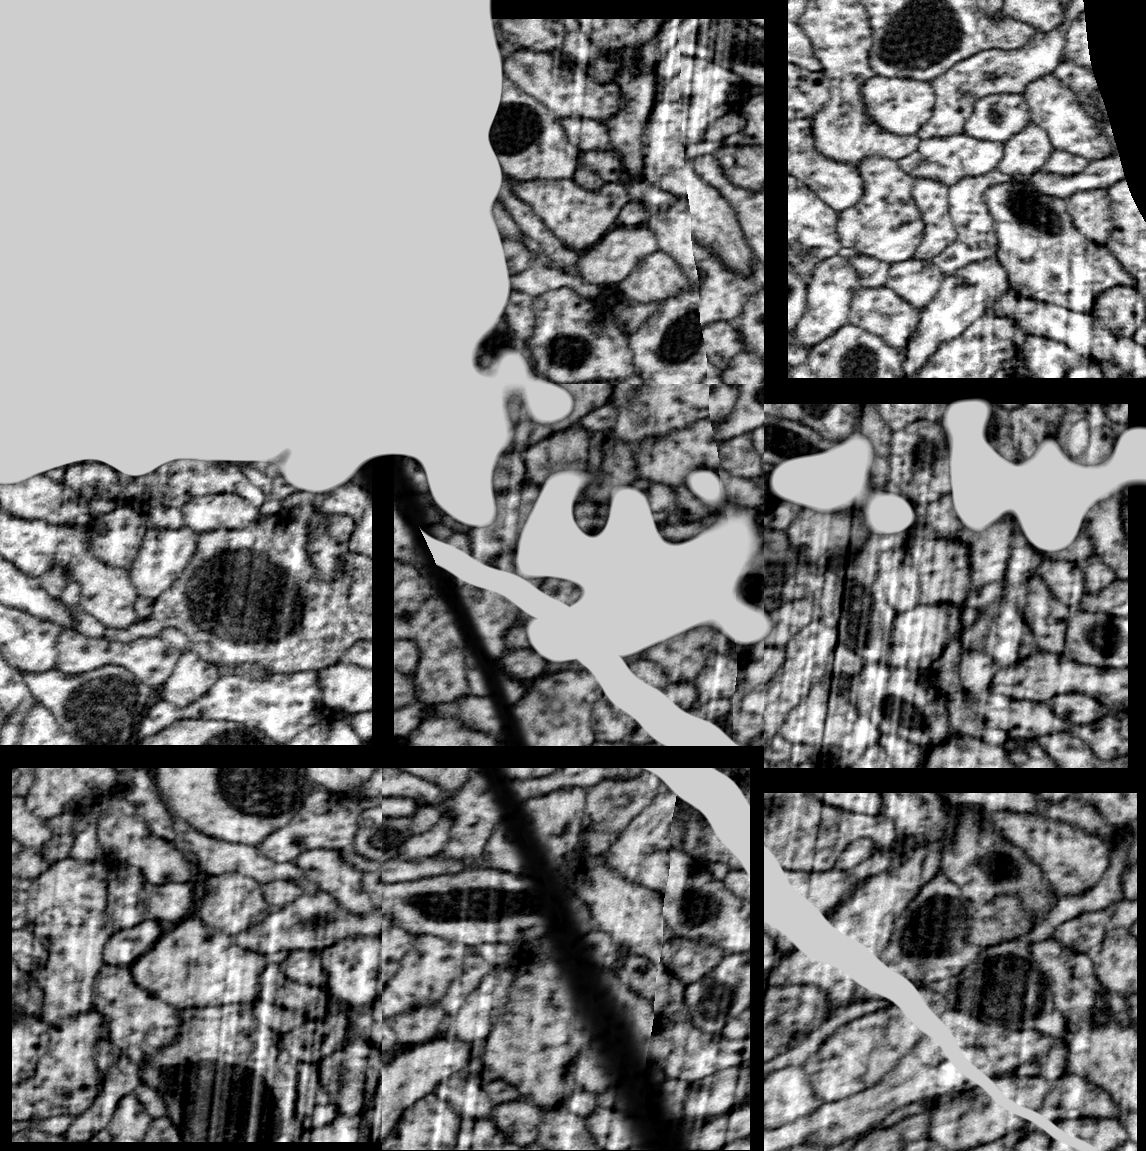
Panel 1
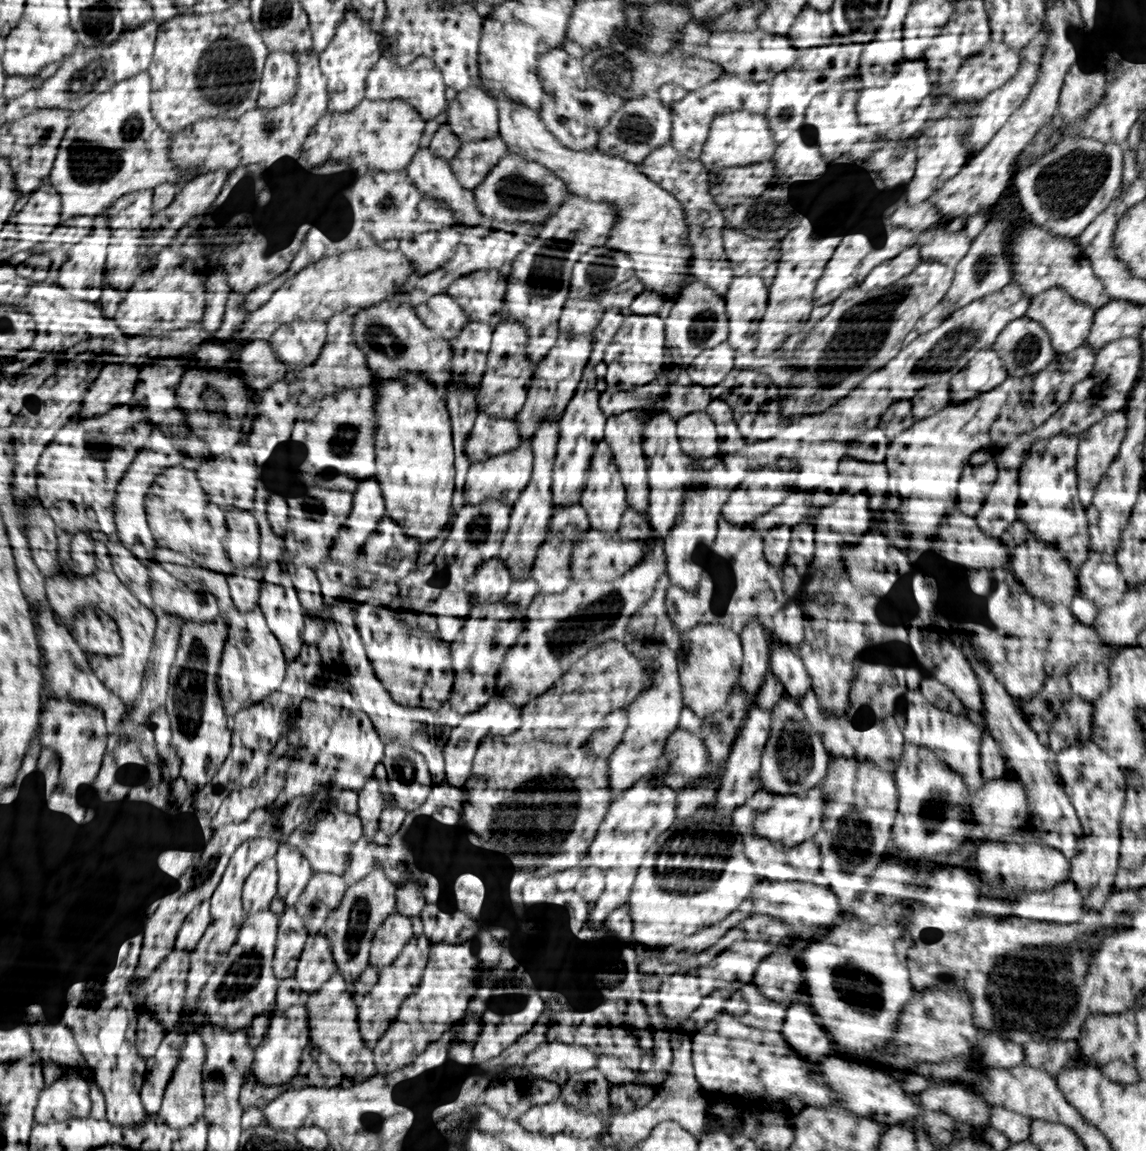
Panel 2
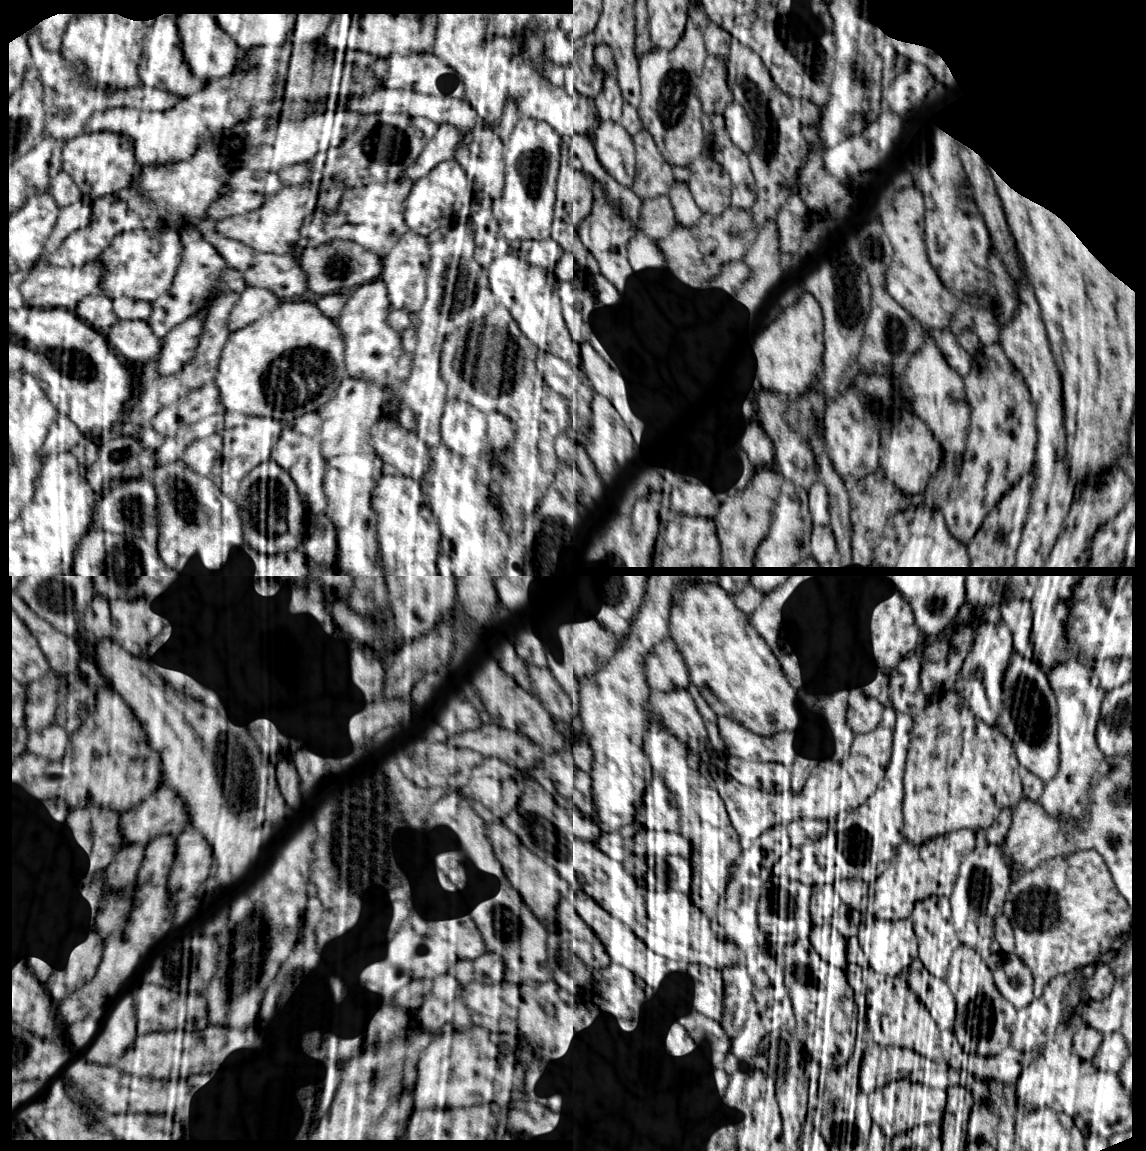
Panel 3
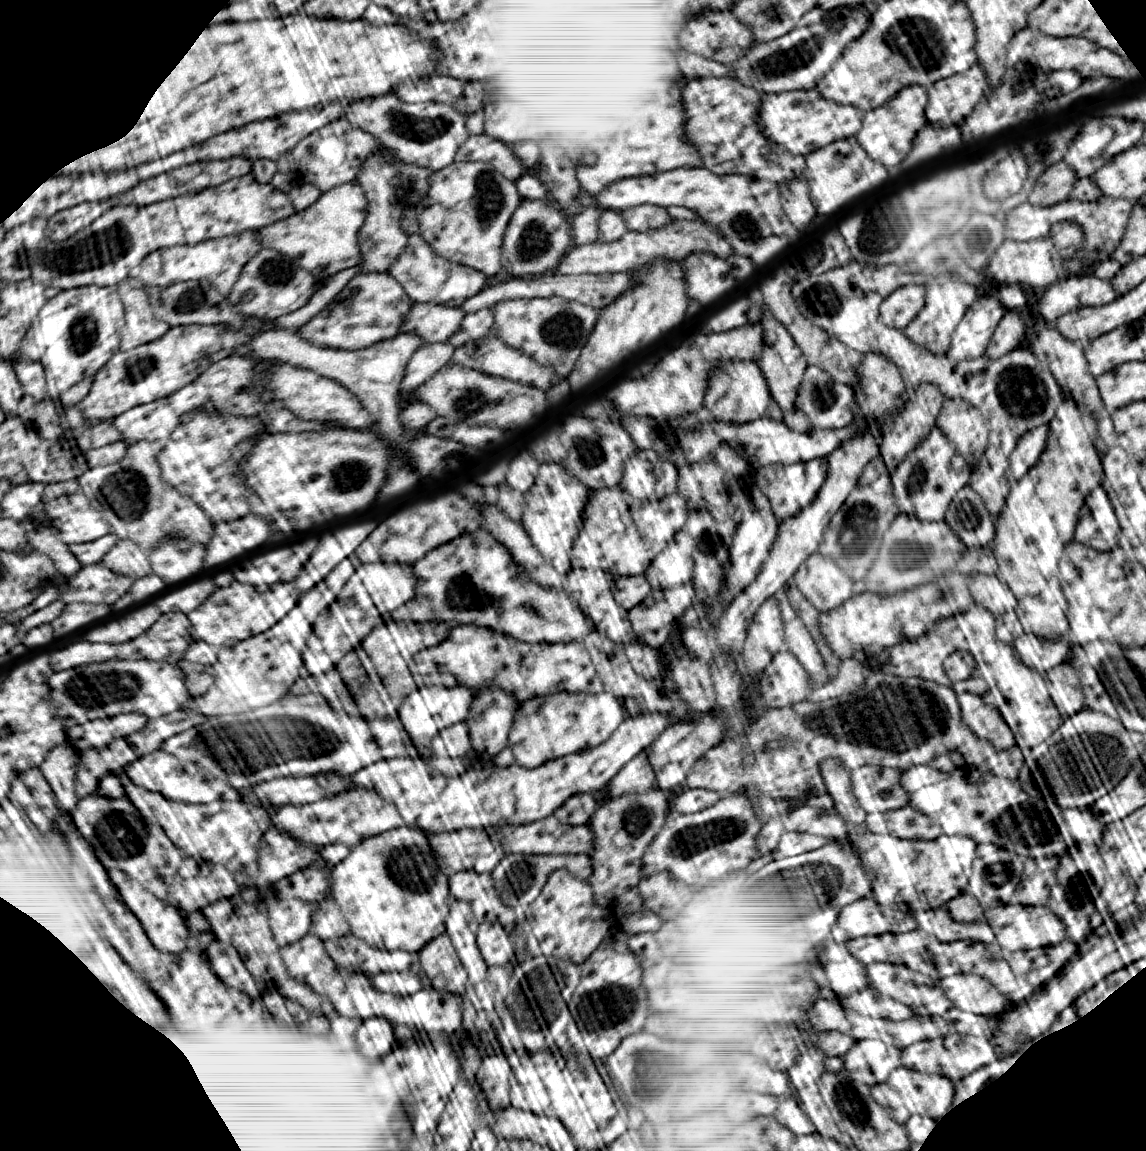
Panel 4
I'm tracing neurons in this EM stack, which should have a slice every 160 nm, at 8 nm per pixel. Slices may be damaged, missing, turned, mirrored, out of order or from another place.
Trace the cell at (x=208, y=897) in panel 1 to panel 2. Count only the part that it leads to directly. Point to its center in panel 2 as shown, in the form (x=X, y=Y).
(x=806, y=906)

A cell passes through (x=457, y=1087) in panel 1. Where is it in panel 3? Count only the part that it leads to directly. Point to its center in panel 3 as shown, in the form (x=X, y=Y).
(x=41, y=698)

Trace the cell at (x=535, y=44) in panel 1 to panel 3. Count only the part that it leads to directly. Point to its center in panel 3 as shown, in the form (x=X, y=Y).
(x=1092, y=507)

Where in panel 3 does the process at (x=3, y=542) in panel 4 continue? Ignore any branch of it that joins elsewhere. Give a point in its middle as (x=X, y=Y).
(x=714, y=95)

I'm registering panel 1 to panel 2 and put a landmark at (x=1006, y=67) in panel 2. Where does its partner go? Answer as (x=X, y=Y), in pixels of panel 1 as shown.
(x=1051, y=809)

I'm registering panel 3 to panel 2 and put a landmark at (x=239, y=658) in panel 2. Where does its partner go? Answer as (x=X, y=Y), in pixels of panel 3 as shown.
(x=808, y=328)

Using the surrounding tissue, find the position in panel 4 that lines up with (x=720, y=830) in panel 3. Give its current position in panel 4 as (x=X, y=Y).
(x=749, y=335)

